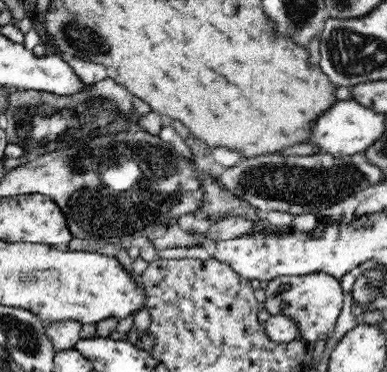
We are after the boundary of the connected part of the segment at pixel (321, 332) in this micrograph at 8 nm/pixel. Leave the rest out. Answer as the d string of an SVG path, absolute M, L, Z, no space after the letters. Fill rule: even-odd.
M323 272L304 276L278 276L268 281L263 306L272 316L284 314L294 320L300 339L312 347L318 340L326 341L332 336L334 324L342 310L343 296L340 280Z

